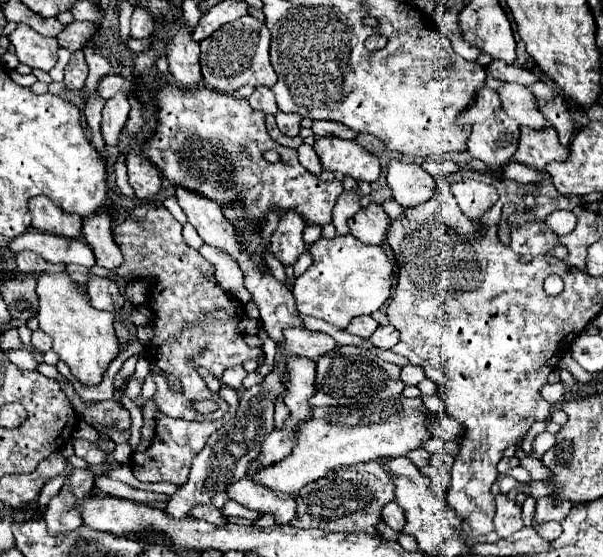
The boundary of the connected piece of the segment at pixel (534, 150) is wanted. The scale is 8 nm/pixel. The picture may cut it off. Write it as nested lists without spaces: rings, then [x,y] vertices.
[[[545,125],[545,131],[533,131],[531,127],[521,127],[521,137],[517,151],[513,155],[515,161],[543,171],[551,161],[565,161],[569,149],[563,147],[557,139],[557,131],[553,125]]]

